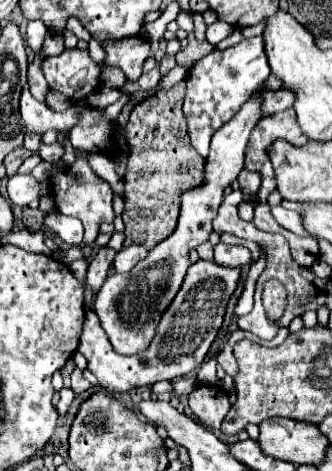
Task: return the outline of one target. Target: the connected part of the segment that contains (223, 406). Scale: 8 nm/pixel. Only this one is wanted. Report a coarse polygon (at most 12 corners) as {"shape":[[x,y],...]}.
{"shape":[[199,385],[189,407],[217,431],[231,403],[221,387]]}

